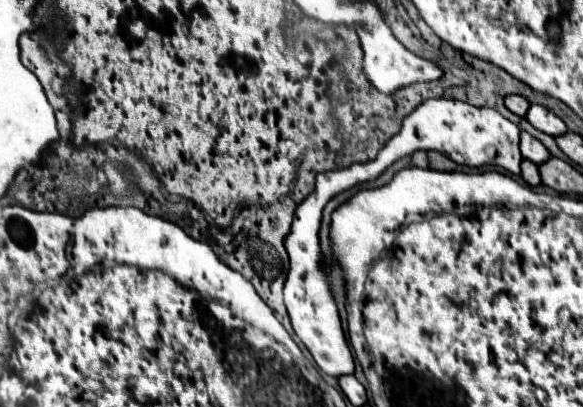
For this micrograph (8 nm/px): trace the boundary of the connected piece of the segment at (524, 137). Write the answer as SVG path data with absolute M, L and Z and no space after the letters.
M526 131L520 133L520 151L522 151L524 159L530 159L536 165L542 165L550 157L548 149L538 139L534 139L532 135L528 135Z

